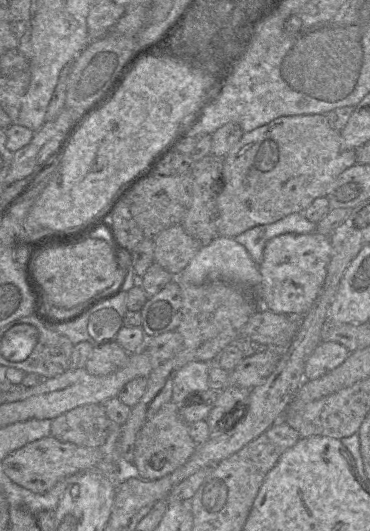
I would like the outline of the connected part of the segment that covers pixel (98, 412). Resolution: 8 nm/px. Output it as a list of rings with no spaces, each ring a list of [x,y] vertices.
[[[86,404],[54,418],[51,436],[82,447],[101,447],[110,433],[110,422],[102,404]]]

